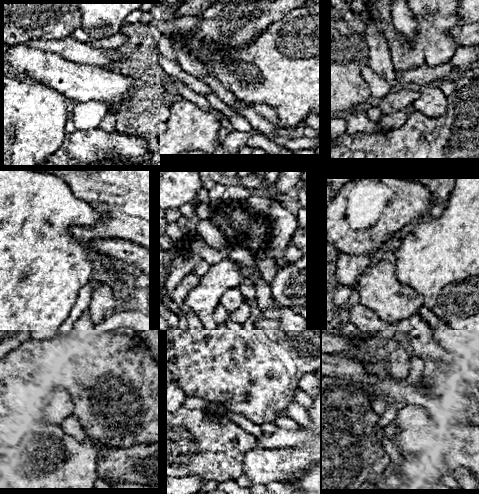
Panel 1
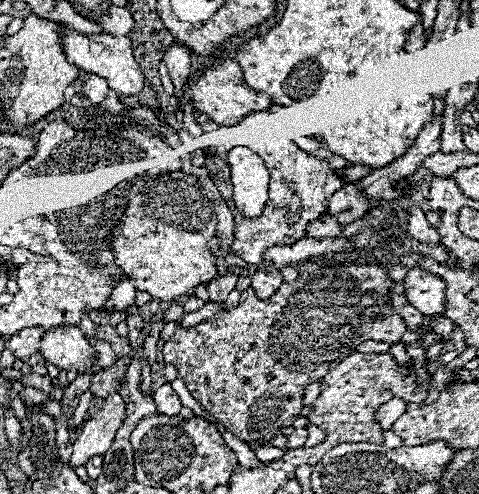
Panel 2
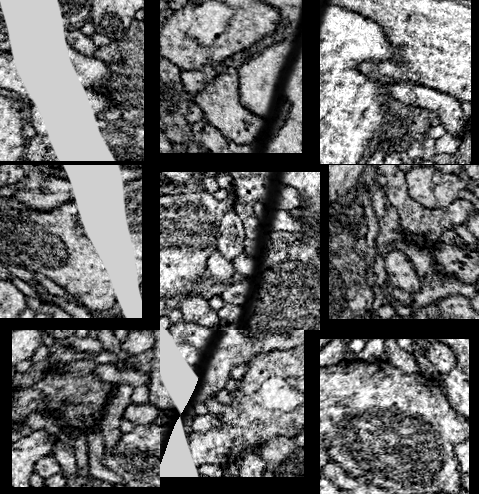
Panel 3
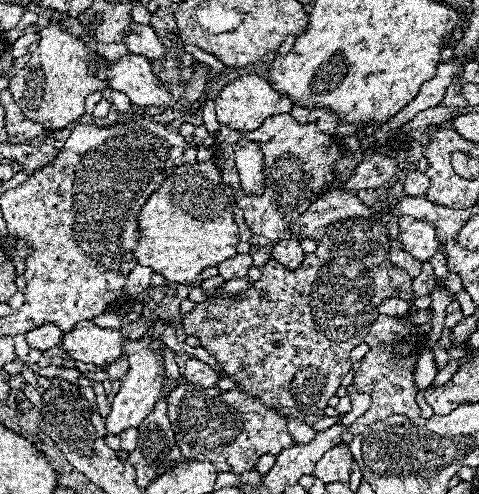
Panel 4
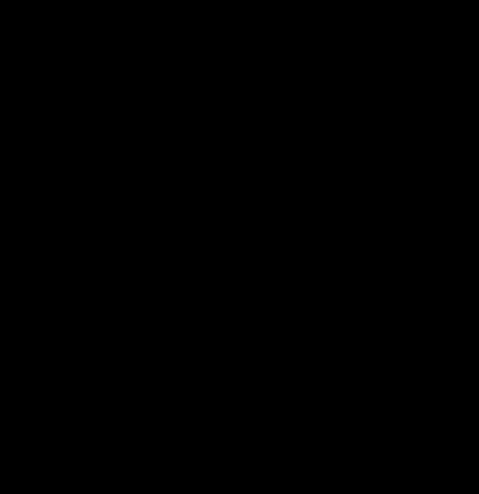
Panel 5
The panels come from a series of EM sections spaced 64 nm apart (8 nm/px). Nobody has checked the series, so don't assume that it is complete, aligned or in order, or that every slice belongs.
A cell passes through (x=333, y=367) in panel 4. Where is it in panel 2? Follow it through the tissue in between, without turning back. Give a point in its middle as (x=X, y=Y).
(x=247, y=367)

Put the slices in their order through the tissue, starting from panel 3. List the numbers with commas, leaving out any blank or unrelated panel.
3, 1, 2, 4

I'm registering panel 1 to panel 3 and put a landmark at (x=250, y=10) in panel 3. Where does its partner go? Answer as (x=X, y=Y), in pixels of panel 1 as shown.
(x=402, y=187)

